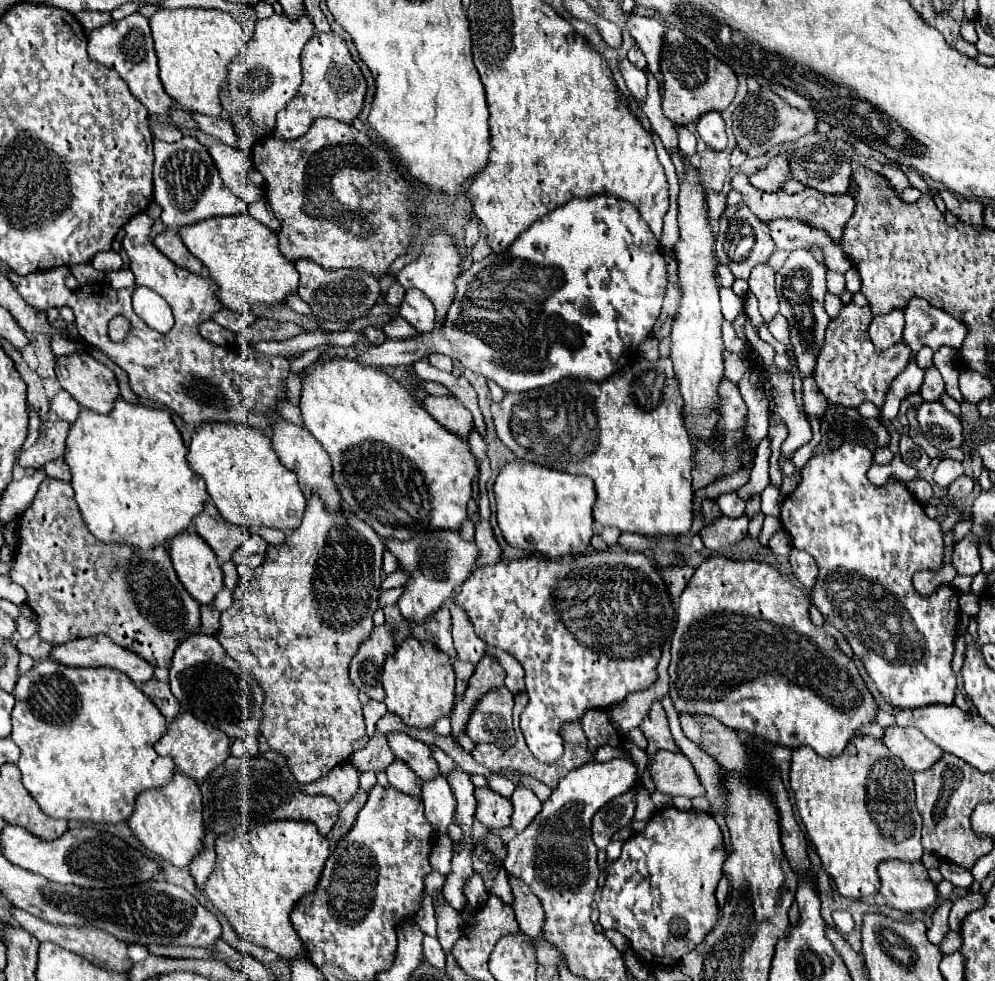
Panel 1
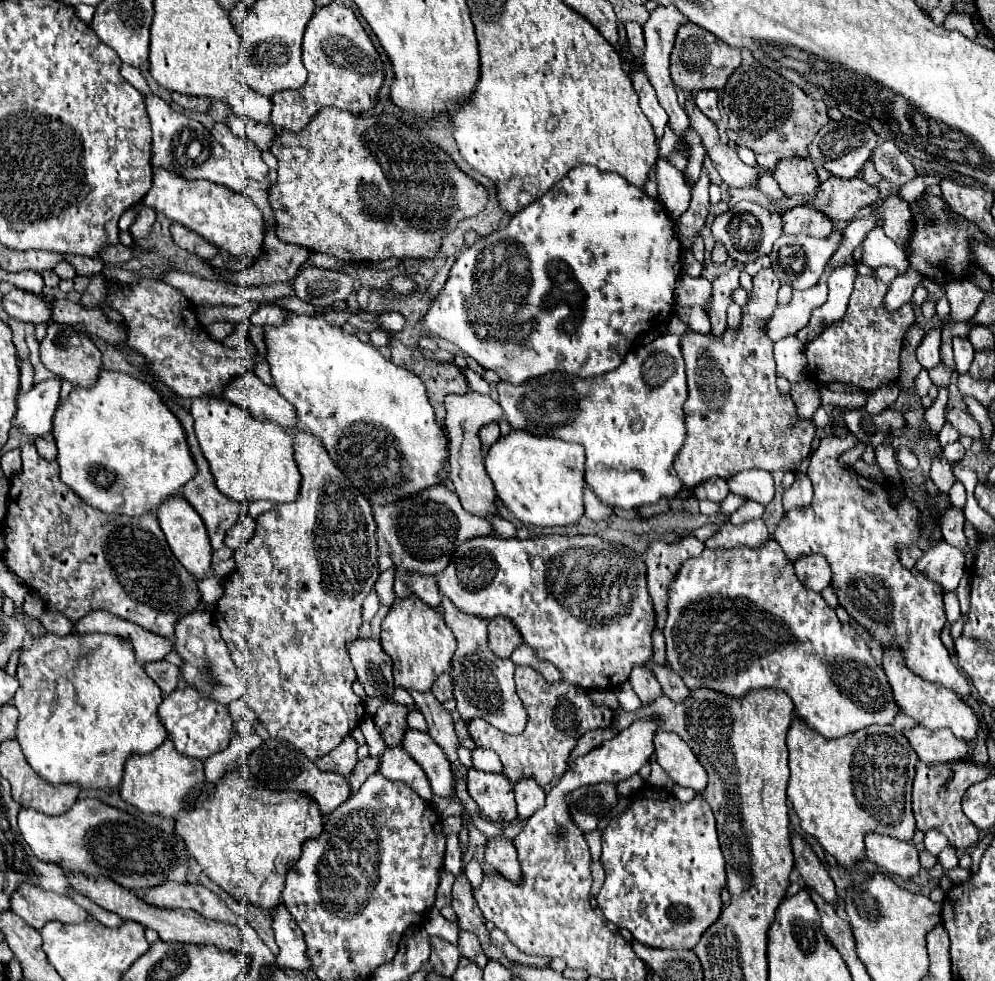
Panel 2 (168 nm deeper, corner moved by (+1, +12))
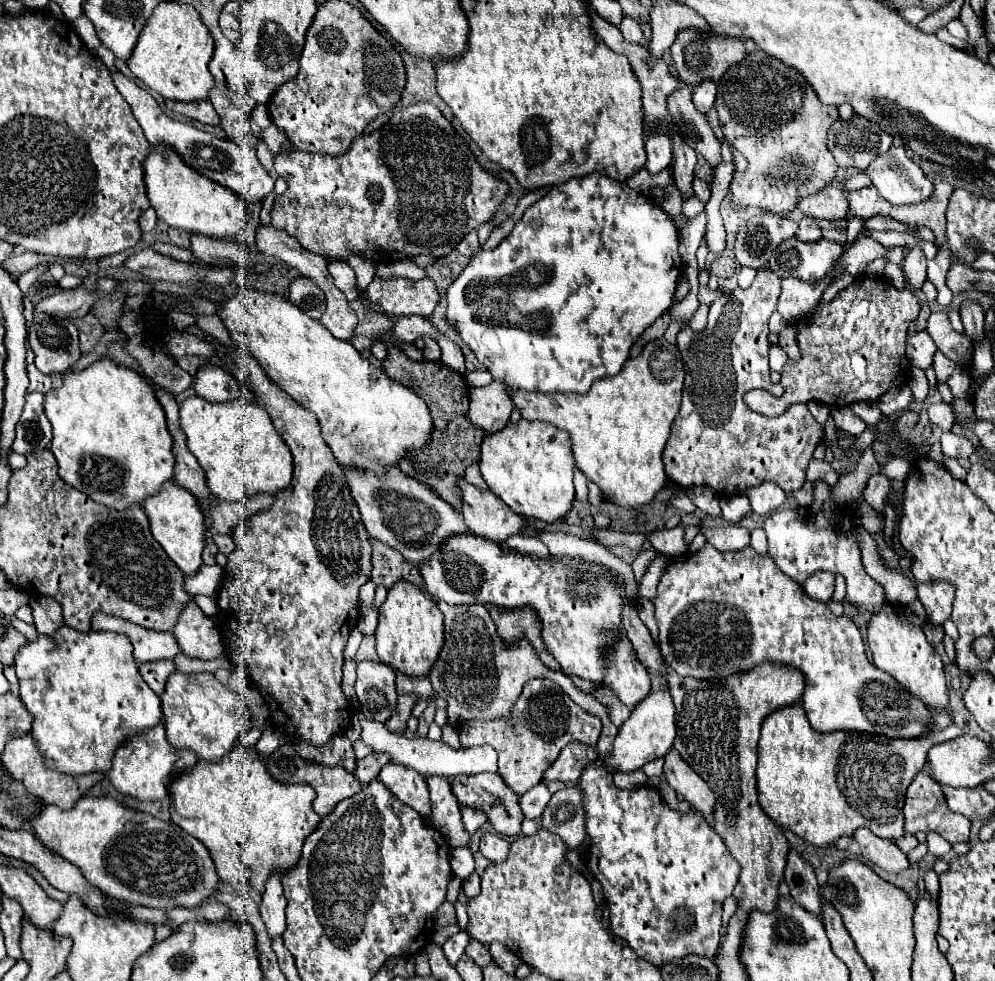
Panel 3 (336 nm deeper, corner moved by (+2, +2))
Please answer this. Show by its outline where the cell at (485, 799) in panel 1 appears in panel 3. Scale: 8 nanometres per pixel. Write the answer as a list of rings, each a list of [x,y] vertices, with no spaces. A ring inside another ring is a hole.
[[[495,772],[461,774],[451,780],[451,788],[461,806],[473,806],[473,808],[485,810],[489,816],[489,822],[495,826],[495,830],[499,834],[503,834],[503,836],[519,836],[521,834],[521,822],[525,820],[525,816],[519,806],[519,796],[513,794],[513,790],[509,790],[509,786],[501,780],[499,774],[495,774]]]

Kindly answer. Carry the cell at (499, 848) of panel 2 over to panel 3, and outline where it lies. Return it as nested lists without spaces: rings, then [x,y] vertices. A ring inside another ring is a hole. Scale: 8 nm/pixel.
[[[485,832],[481,836],[481,846],[479,846],[479,852],[489,858],[491,862],[503,862],[509,854],[509,842],[505,838],[501,838],[499,834],[491,834],[491,832]]]

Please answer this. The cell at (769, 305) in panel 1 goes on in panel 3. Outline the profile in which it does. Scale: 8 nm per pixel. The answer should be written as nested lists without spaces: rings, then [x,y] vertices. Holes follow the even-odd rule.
[[[759,270],[751,288],[731,290],[729,296],[719,296],[709,306],[709,320],[703,332],[693,332],[685,328],[677,336],[677,348],[685,362],[685,388],[681,410],[671,424],[669,440],[663,448],[663,464],[669,480],[675,484],[689,486],[709,486],[721,496],[731,496],[745,492],[763,482],[775,482],[787,494],[799,490],[805,482],[805,470],[813,456],[815,446],[823,438],[821,424],[815,422],[805,404],[791,405],[785,414],[777,418],[767,418],[749,410],[743,402],[743,394],[753,388],[763,388],[775,397],[783,396],[783,386],[769,380],[769,342],[767,342],[767,320],[777,310],[777,298],[781,294],[781,280],[771,270]]]

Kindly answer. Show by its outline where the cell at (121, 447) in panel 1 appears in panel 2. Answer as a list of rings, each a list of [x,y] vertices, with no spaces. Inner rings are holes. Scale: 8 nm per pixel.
[[[102,370],[94,388],[72,388],[66,402],[54,414],[54,440],[58,446],[60,478],[82,498],[84,504],[106,512],[124,514],[130,518],[156,512],[164,500],[180,496],[184,484],[194,478],[196,462],[186,442],[186,432],[174,412],[164,404],[162,396],[146,382],[128,374]]]

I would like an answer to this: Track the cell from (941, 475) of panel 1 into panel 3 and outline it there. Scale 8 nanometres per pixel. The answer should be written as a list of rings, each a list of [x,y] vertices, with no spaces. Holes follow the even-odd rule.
[[[939,402],[939,404],[931,404],[927,408],[927,414],[929,414],[929,420],[933,424],[937,424],[941,430],[951,430],[951,424],[953,424],[953,412],[951,412],[951,404],[947,402]]]

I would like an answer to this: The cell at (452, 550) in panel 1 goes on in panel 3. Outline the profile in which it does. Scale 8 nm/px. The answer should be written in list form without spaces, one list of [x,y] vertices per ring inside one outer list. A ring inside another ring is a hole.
[[[343,466],[343,474],[369,536],[381,538],[381,542],[399,550],[415,566],[429,554],[437,552],[439,544],[449,538],[449,534],[469,532],[465,530],[465,522],[457,510],[437,498],[427,486],[421,486],[417,480],[401,474],[397,468],[387,468],[383,476],[377,476],[373,470]]]

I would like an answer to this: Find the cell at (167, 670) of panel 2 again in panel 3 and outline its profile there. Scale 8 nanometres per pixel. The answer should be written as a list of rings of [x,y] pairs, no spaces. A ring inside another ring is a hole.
[[[157,660],[157,662],[145,662],[139,666],[139,672],[143,676],[143,680],[151,686],[151,690],[155,694],[163,694],[165,690],[165,682],[169,678],[169,674],[175,670],[173,660]]]

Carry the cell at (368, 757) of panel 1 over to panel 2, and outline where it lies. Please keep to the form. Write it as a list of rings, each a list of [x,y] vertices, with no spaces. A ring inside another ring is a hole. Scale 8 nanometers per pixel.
[[[384,704],[378,714],[374,716],[376,730],[380,730],[380,736],[384,736],[386,746],[398,746],[402,740],[402,732],[406,730],[406,706],[400,704]]]

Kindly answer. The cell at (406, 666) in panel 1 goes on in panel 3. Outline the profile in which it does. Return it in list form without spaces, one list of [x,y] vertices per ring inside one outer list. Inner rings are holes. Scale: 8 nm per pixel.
[[[407,580],[395,582],[387,590],[387,600],[379,606],[377,620],[377,654],[383,664],[411,676],[427,676],[443,646],[443,614],[433,598]]]

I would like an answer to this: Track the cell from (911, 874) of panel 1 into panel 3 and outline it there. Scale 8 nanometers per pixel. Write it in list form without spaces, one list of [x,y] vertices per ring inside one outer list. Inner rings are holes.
[[[859,828],[853,838],[857,840],[861,854],[885,872],[905,872],[909,868],[907,856],[891,840],[875,836],[869,828]]]

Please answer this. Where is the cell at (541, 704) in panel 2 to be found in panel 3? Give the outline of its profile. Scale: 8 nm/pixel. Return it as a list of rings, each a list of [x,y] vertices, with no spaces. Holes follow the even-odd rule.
[[[531,678],[525,682],[521,696],[513,706],[511,718],[499,720],[465,720],[459,722],[461,748],[491,744],[499,754],[499,774],[515,794],[525,794],[541,782],[545,766],[573,740],[595,746],[601,734],[601,720],[577,706],[549,678]]]

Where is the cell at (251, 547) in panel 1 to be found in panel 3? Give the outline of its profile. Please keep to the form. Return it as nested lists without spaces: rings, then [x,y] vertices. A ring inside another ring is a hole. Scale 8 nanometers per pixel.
[[[215,534],[215,536],[213,536],[213,542],[217,544],[217,548],[219,548],[219,552],[221,552],[221,554],[229,556],[229,554],[233,552],[233,538],[231,538],[231,536]]]

